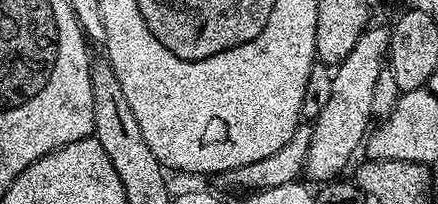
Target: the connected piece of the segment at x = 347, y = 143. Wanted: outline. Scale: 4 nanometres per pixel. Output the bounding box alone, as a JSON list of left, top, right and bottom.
[303,25,389,184]

